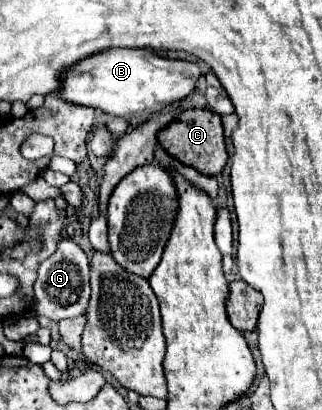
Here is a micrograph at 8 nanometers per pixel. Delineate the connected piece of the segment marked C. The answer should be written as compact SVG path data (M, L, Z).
M195 107L183 109L167 127L163 127L157 133L157 139L171 157L179 159L181 163L185 163L189 167L195 167L197 171L201 171L205 175L221 173L227 163L223 125L221 125L221 117L215 111L195 109Z

